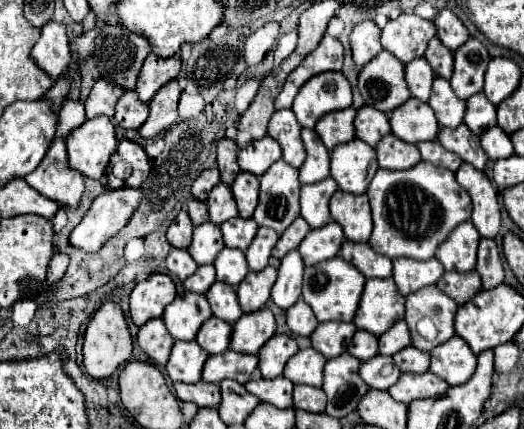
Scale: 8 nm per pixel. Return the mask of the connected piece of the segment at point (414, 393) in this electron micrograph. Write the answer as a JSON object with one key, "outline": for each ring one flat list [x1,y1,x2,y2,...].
{"outline":[[432,372,402,374,398,382,388,390,388,394,394,396,396,402,410,404,418,398,440,398,442,394,446,394,448,388,450,386]]}

